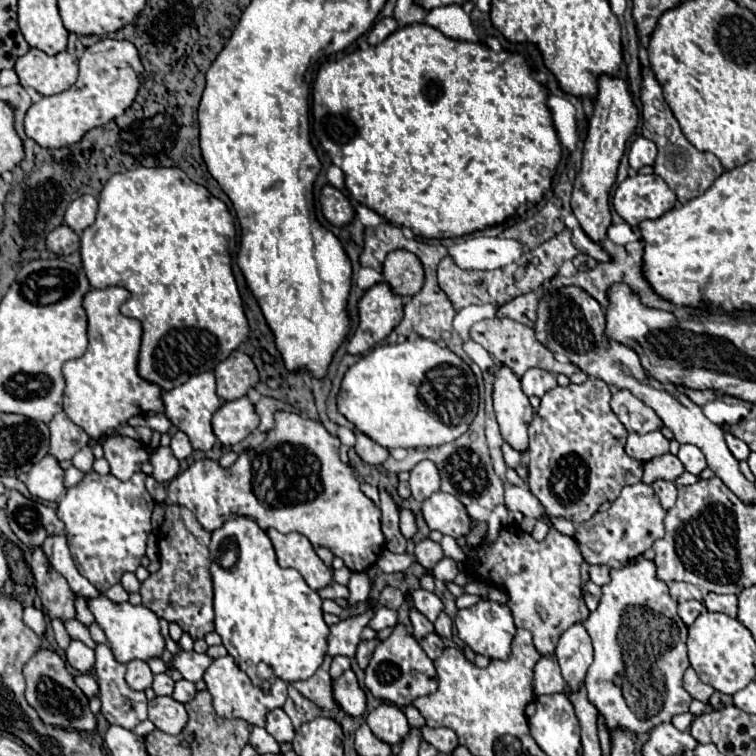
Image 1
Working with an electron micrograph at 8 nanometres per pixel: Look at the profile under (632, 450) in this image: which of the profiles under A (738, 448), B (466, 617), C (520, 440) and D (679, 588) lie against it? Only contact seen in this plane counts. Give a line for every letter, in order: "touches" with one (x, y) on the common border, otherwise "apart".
A: apart
B: apart
C: apart
D: apart

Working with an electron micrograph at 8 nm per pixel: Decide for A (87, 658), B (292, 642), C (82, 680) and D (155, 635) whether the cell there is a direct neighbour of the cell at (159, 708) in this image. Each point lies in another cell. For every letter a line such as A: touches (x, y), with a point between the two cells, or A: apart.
A: apart
B: apart
C: apart
D: apart

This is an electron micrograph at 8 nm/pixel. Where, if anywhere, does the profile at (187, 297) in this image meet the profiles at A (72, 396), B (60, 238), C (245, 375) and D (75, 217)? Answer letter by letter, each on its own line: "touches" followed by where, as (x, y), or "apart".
A: touches (141, 327)
B: touches (79, 243)
C: touches (225, 358)
D: touches (95, 218)

